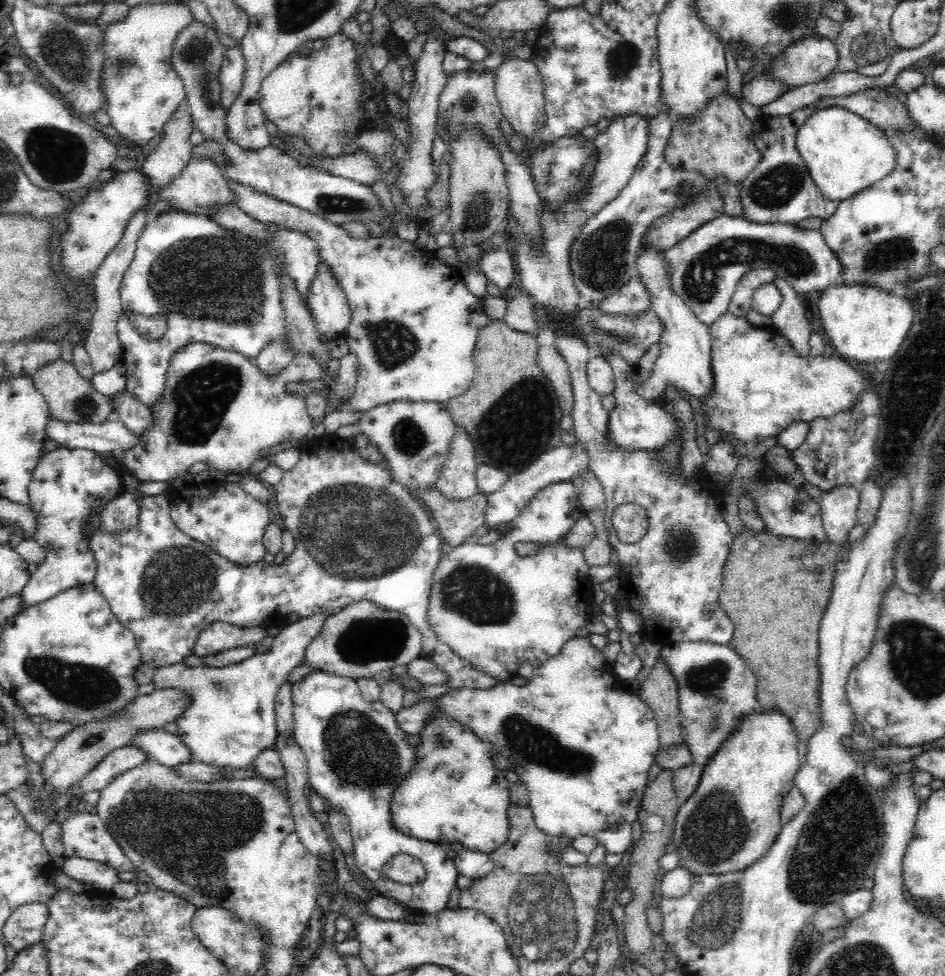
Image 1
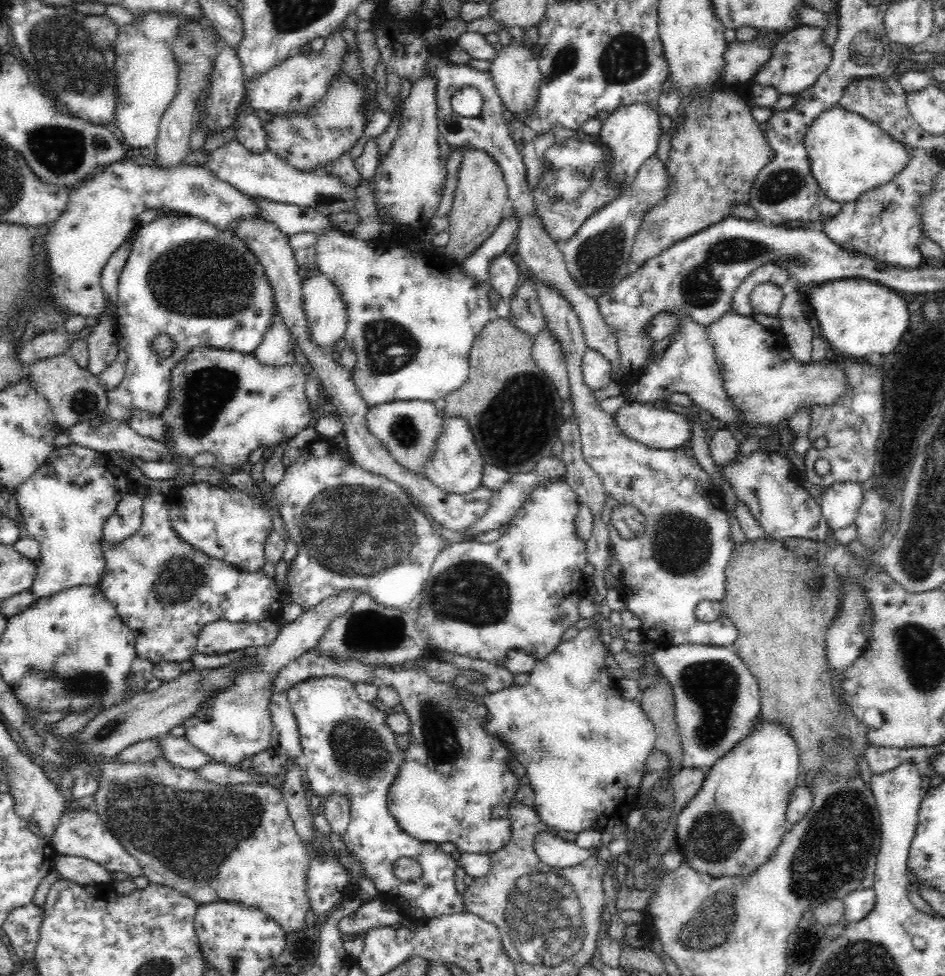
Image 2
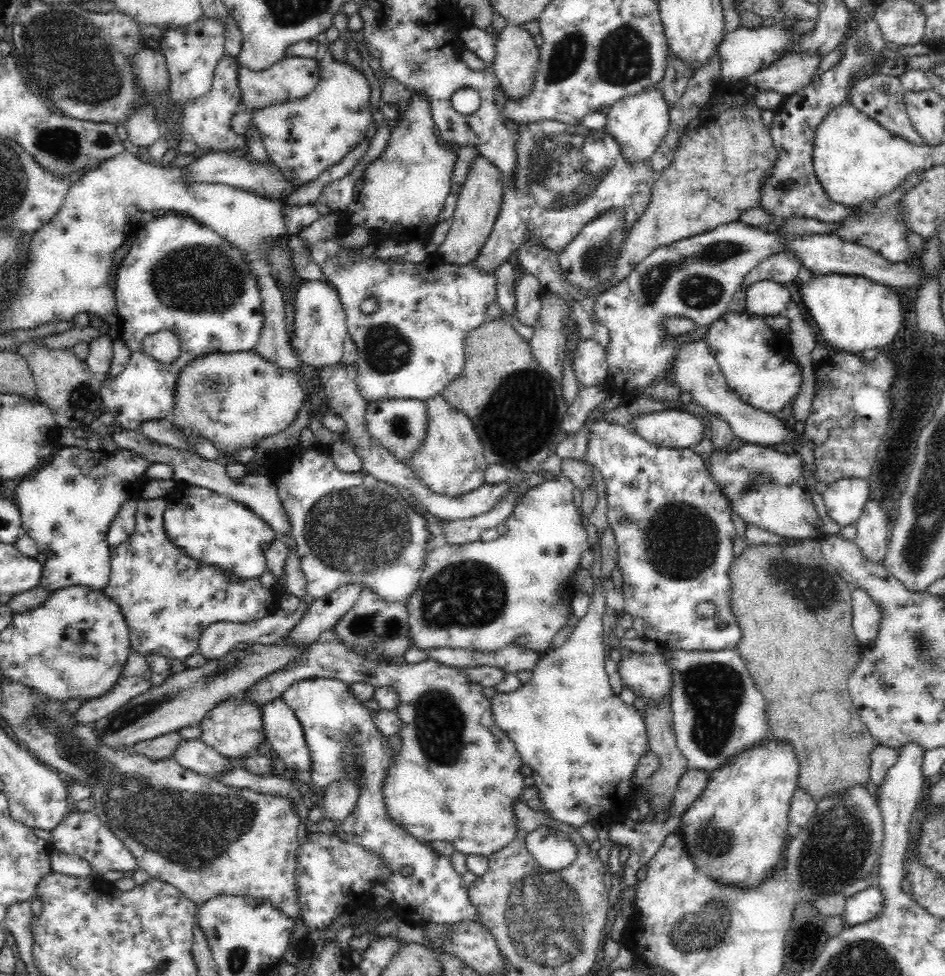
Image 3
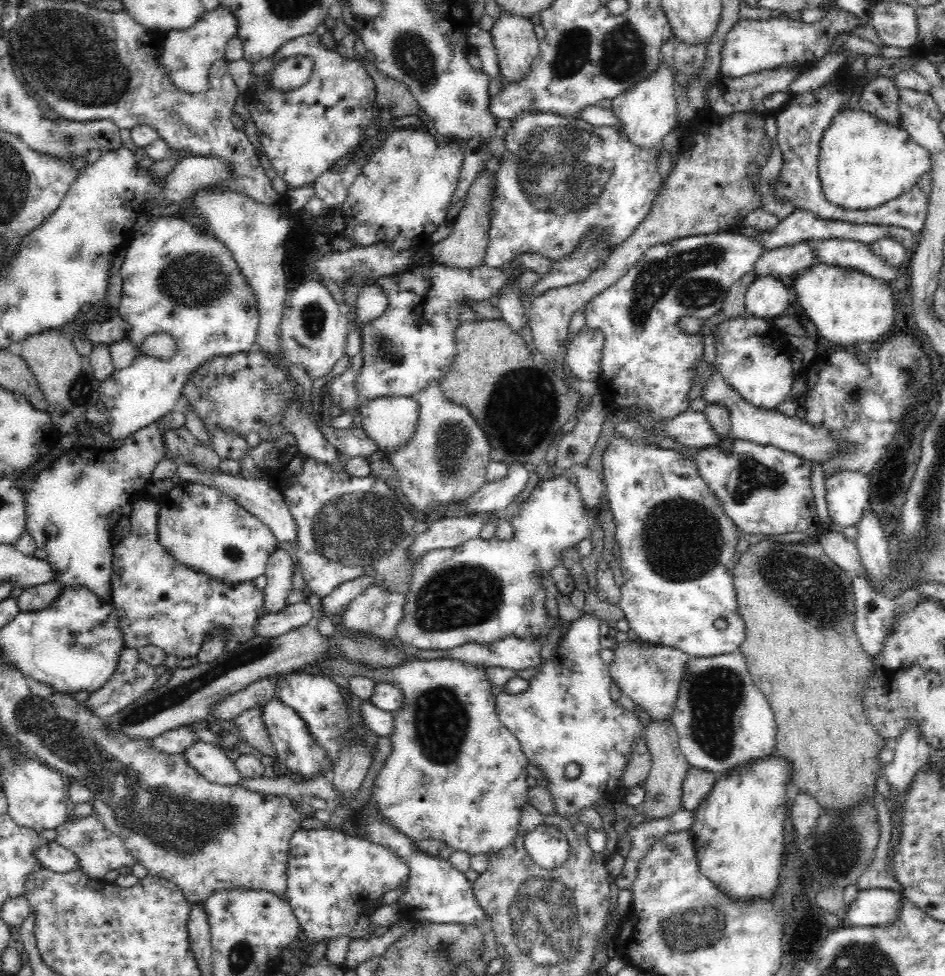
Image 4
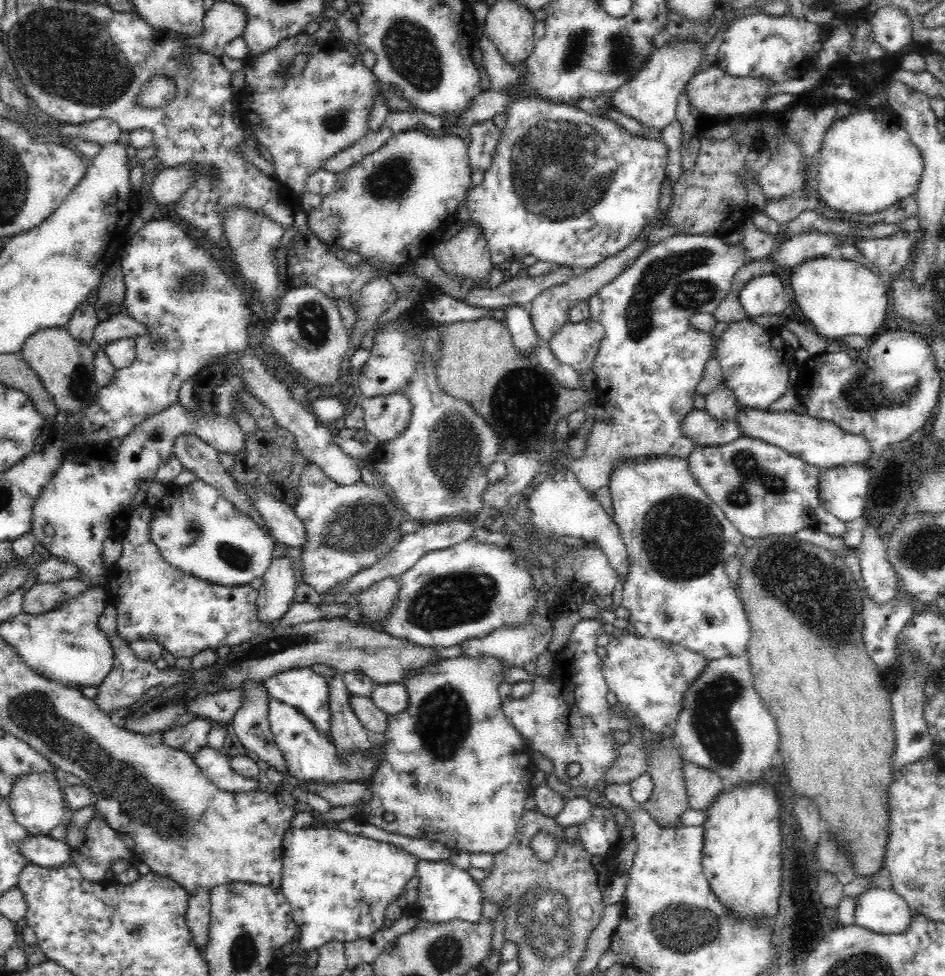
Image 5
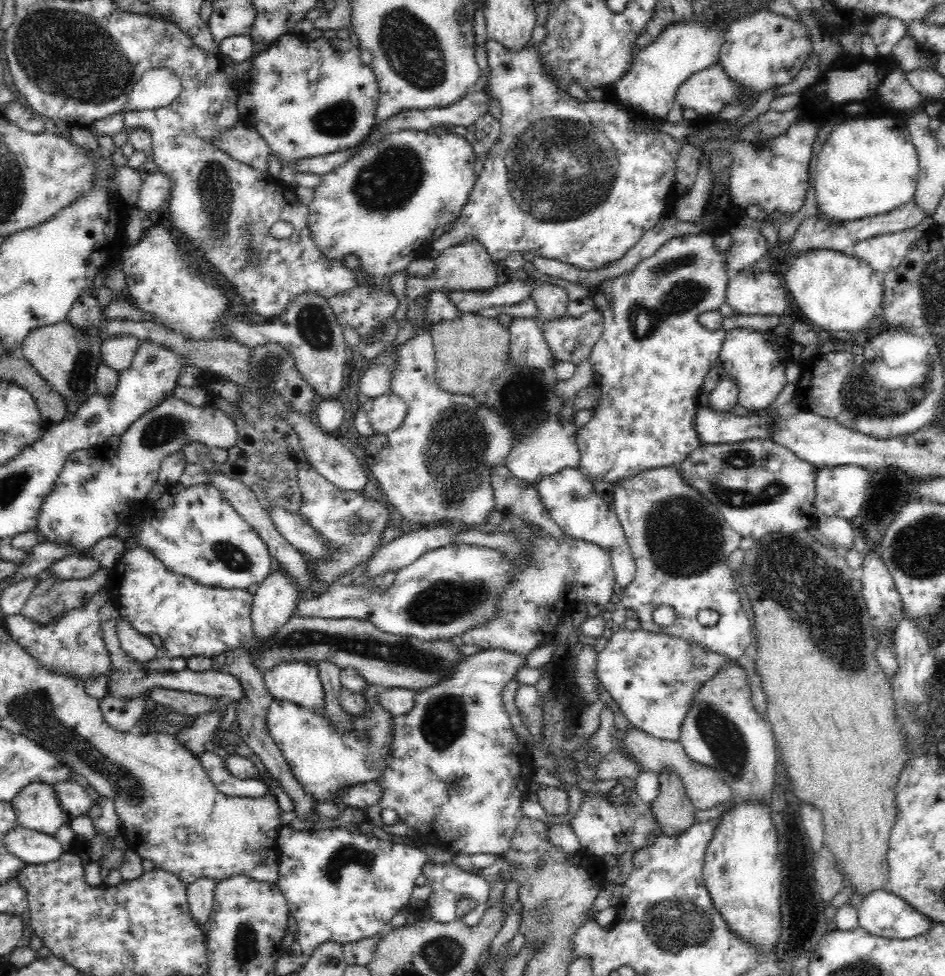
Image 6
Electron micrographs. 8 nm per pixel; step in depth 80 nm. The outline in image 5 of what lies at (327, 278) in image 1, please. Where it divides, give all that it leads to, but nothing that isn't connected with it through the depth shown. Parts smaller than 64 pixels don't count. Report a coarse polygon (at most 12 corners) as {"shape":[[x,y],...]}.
{"shape":[[282,294],[258,336],[310,387],[341,378],[350,348],[336,300]]}

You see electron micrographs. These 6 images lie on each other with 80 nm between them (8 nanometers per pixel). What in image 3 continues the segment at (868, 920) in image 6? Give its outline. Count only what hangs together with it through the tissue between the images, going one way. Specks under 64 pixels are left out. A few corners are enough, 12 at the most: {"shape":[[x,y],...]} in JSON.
{"shape":[[880,889],[847,896],[842,919],[850,926],[882,912]]}

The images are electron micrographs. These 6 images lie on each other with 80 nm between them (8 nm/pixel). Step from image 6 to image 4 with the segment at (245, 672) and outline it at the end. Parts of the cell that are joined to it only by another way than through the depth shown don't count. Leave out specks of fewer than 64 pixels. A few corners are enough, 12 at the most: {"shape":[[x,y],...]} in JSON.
{"shape":[[255,706],[234,722],[243,740],[268,757],[276,756],[261,714]]}

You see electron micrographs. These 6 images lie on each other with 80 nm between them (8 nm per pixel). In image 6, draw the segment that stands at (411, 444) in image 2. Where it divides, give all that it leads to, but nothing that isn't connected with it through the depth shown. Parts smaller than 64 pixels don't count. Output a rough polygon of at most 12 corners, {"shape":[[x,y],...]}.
{"shape":[[392,392],[362,400],[373,435],[398,428],[408,410]]}

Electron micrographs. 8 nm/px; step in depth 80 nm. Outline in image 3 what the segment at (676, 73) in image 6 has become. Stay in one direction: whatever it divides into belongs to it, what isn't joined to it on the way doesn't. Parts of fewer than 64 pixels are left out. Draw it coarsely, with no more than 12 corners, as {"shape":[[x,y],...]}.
{"shape":[[658,86],[617,101],[603,127],[632,165],[669,124]]}

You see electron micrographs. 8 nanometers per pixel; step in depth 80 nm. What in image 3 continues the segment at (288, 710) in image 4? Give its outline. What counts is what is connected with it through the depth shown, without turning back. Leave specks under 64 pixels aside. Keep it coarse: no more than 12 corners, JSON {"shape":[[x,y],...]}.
{"shape":[[282,697],[263,706],[268,744],[294,771],[310,771],[302,725]]}

